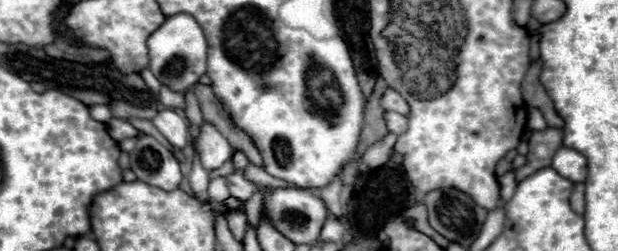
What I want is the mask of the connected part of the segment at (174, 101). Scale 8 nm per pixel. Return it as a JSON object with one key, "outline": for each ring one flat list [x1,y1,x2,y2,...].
{"outline":[[162,87,162,89,160,89,160,101,162,101,166,107,176,109,176,107,182,107,184,95,182,95,182,93,174,93,174,91,170,91,168,87]]}

